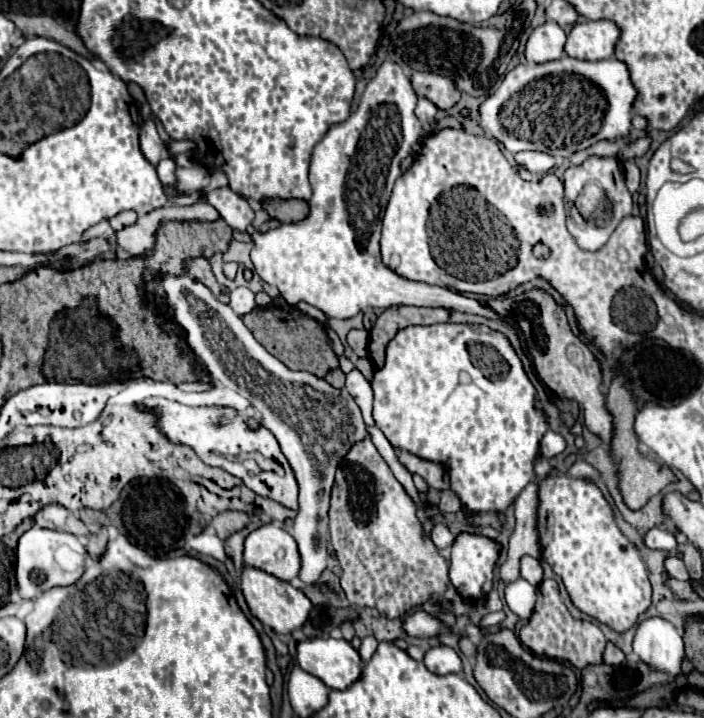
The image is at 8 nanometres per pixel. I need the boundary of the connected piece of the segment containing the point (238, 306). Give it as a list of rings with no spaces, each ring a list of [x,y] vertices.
[[[237,287],[235,291],[231,291],[229,299],[231,299],[229,305],[237,315],[245,315],[255,309],[255,295],[247,287]]]

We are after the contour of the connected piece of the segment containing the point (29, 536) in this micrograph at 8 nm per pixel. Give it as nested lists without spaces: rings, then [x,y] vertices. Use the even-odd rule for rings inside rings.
[[[33,525],[27,533],[21,535],[19,539],[19,547],[17,547],[17,569],[15,569],[15,577],[17,577],[17,591],[23,597],[37,597],[39,593],[57,587],[57,585],[73,585],[81,575],[83,575],[83,557],[85,557],[85,547],[79,545],[77,537],[71,533],[63,533],[63,531],[51,531],[51,529],[43,529],[39,525]],[[69,545],[69,555],[63,557],[63,553],[59,551],[61,547]],[[63,559],[77,559],[73,569],[63,567]]]

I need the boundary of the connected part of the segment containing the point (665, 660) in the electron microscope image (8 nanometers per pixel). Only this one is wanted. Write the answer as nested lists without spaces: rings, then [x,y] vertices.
[[[649,617],[639,623],[633,639],[633,651],[649,667],[665,671],[671,677],[681,673],[683,639],[677,629],[663,617]]]

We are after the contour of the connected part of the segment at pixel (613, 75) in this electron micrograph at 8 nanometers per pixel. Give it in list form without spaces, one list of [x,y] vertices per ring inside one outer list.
[[[561,57],[541,65],[517,65],[507,73],[499,89],[485,97],[479,105],[479,125],[489,137],[503,143],[509,153],[543,151],[553,157],[571,157],[575,151],[587,149],[601,139],[621,139],[631,129],[631,107],[635,101],[635,87],[629,79],[627,65],[617,59],[581,61]]]

